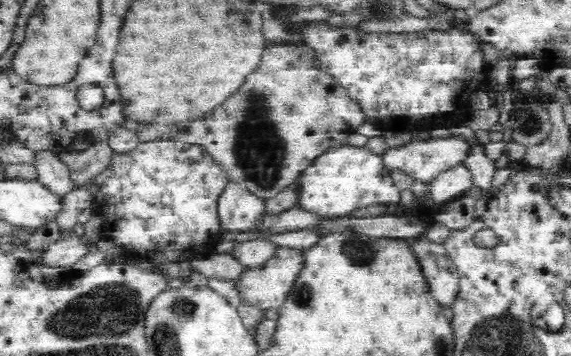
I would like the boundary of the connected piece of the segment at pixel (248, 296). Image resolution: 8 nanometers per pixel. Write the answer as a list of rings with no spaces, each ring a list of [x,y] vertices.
[[[277,247],[274,256],[260,270],[250,270],[239,278],[237,290],[242,300],[254,307],[259,307],[263,311],[269,309],[279,309],[286,301],[289,293],[294,289],[298,277],[306,269],[306,251],[298,249],[288,249]]]

